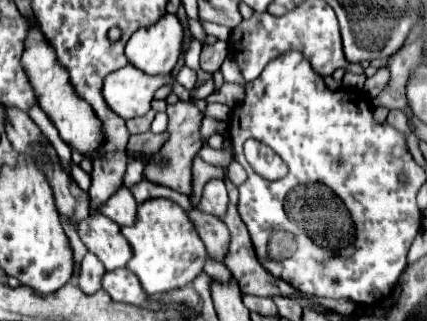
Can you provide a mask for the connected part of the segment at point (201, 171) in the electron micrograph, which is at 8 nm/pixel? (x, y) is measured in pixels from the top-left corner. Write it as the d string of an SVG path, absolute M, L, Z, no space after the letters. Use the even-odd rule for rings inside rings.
M199 157L193 163L193 193L191 193L191 205L199 205L201 203L201 195L203 195L203 187L209 179L213 177L225 177L225 169L209 165L205 161L201 161Z

